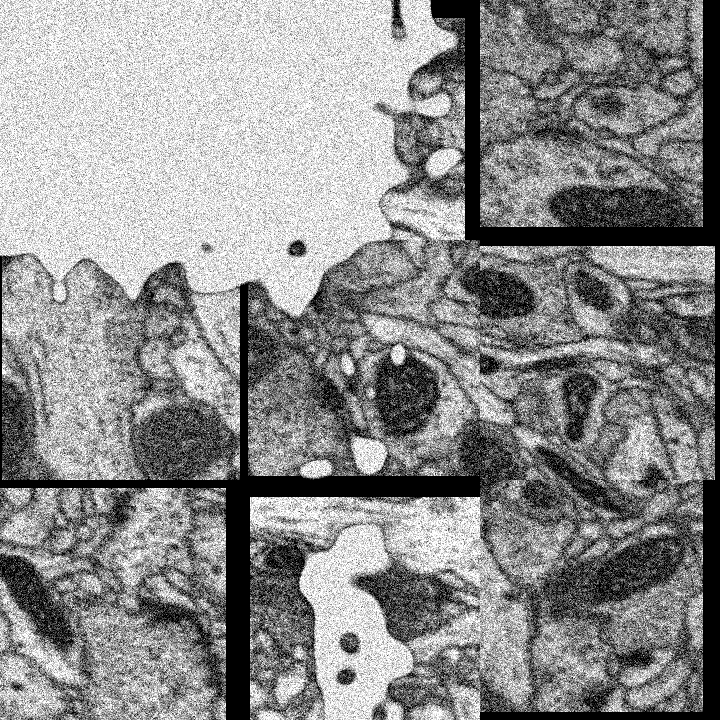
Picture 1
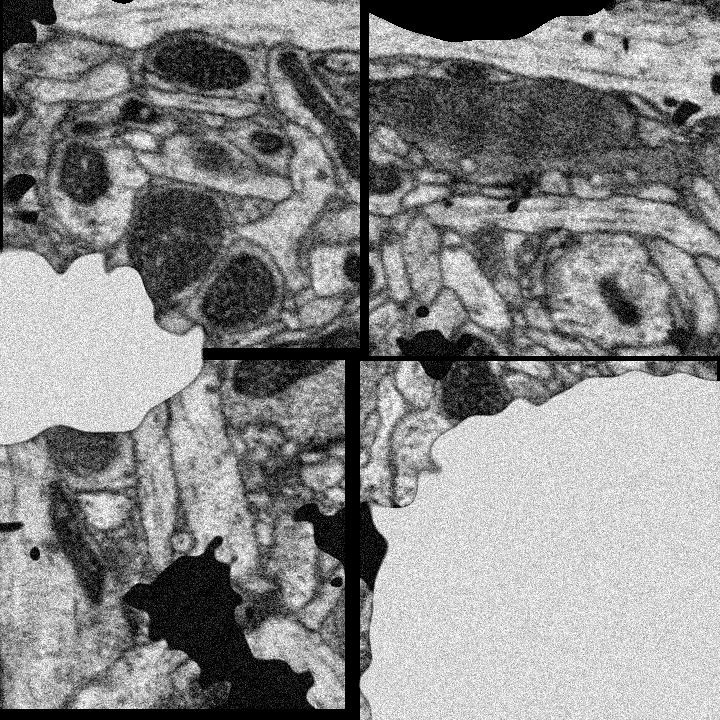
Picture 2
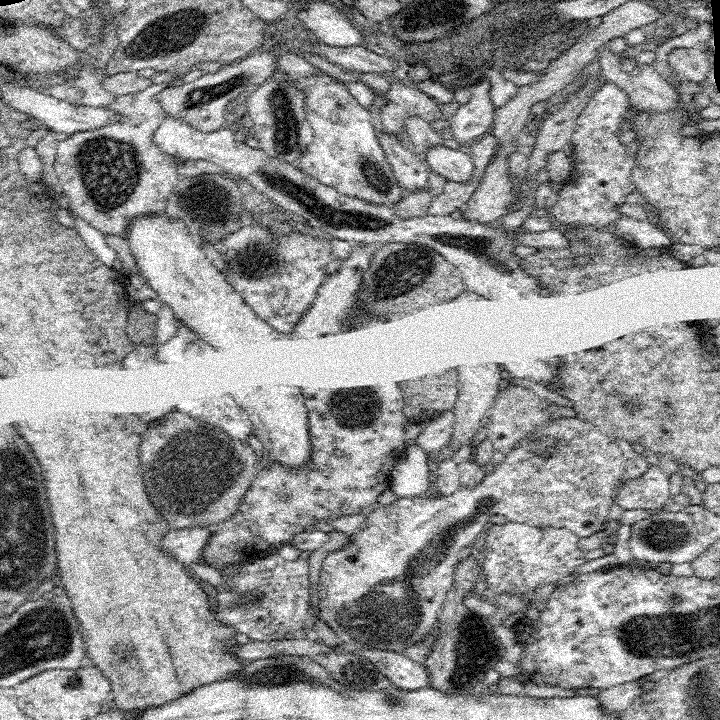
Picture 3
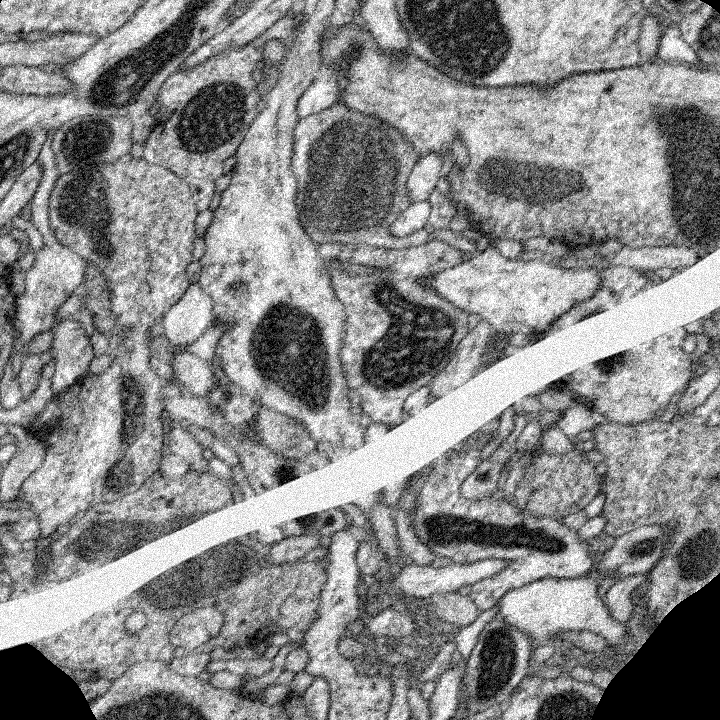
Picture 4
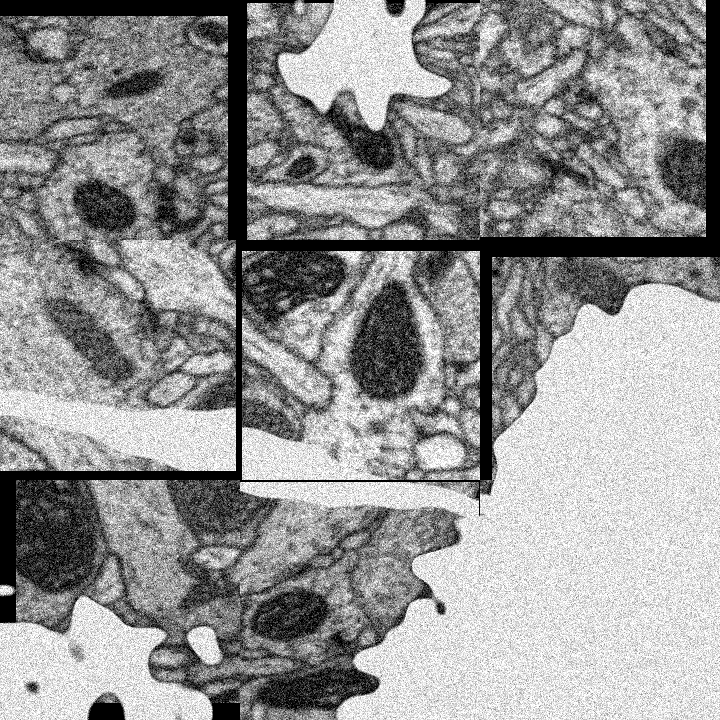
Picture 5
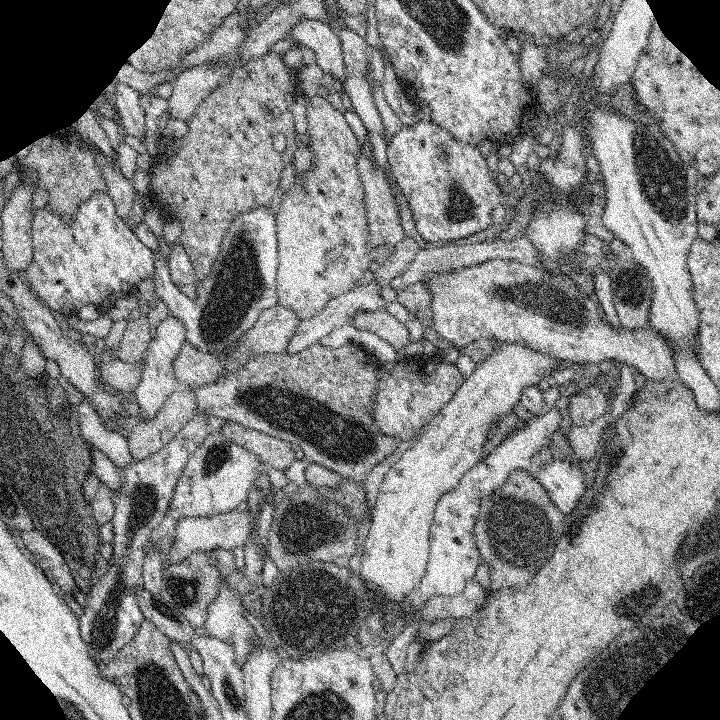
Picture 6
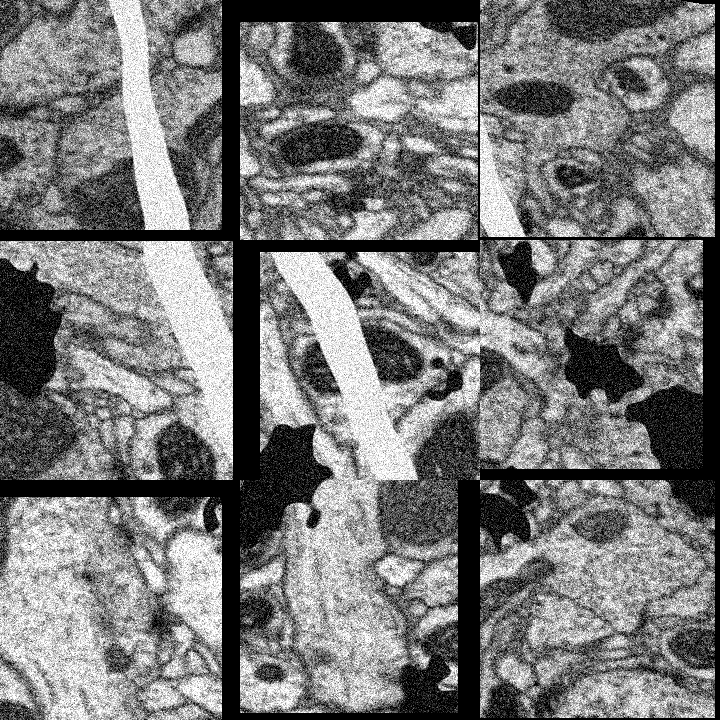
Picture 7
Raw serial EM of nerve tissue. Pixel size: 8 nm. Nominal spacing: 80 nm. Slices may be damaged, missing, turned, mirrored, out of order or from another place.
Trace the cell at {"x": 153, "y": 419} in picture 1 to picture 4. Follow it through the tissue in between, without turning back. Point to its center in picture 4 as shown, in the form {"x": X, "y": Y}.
{"x": 353, "y": 167}

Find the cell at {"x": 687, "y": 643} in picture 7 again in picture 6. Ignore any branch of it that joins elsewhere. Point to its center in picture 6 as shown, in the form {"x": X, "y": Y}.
{"x": 316, "y": 35}

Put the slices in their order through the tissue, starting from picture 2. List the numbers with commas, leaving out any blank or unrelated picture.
2, 6, 1, 3, 7, 5, 4

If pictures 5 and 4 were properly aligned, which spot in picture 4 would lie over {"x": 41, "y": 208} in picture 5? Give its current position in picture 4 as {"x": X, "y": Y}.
{"x": 657, "y": 276}

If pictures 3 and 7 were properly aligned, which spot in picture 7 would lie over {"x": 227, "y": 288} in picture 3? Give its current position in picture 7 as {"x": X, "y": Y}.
{"x": 291, "y": 380}

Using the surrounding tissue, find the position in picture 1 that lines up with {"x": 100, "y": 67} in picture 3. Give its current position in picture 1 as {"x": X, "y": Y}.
{"x": 433, "y": 287}

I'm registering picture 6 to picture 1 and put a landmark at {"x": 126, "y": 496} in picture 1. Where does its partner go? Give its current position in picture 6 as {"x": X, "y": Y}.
{"x": 88, "y": 296}

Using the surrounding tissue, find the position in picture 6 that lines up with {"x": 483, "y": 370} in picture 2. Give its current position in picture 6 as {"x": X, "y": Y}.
{"x": 213, "y": 301}

